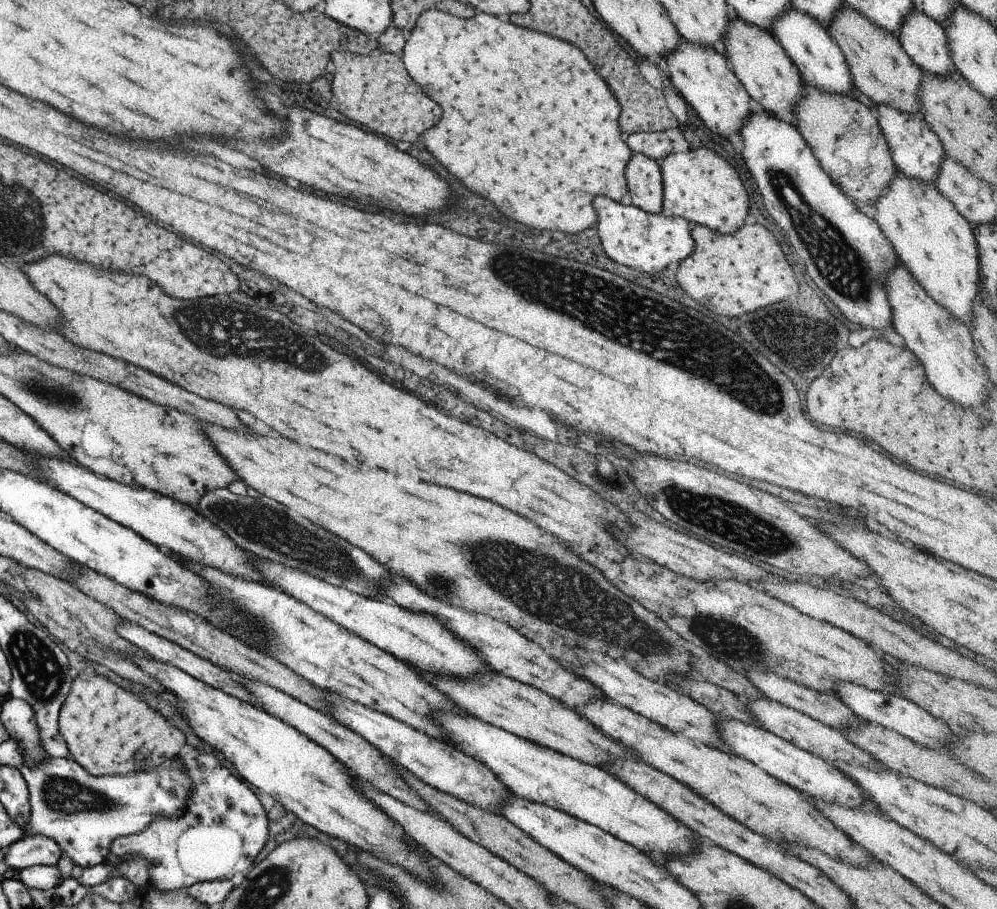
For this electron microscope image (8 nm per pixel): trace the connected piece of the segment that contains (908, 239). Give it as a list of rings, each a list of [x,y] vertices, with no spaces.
[[[899,172],[891,177],[881,196],[873,203],[875,214],[872,219],[882,235],[890,242],[896,258],[913,275],[924,291],[950,315],[956,316],[970,327],[972,306],[978,294],[978,252],[973,231],[958,214],[953,203],[935,188],[935,184],[909,178]]]

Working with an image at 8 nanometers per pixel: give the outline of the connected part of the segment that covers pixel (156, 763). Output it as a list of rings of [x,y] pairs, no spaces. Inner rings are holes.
[[[81,672],[75,677],[64,698],[57,717],[58,731],[66,742],[70,758],[91,776],[127,775],[146,772],[163,766],[176,758],[179,748],[186,743],[185,735],[143,700],[110,682],[106,677]]]

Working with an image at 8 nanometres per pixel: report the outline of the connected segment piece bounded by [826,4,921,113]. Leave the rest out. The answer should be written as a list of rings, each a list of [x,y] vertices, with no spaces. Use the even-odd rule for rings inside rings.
[[[845,4],[834,14],[826,31],[842,52],[852,84],[861,94],[865,94],[875,105],[889,105],[908,113],[919,112],[916,100],[921,70],[900,47],[897,34],[879,28]]]

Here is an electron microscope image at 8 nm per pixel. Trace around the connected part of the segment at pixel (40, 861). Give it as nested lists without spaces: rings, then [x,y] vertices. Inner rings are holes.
[[[25,836],[3,850],[7,867],[23,870],[34,865],[56,866],[61,851],[53,840],[43,836]]]

